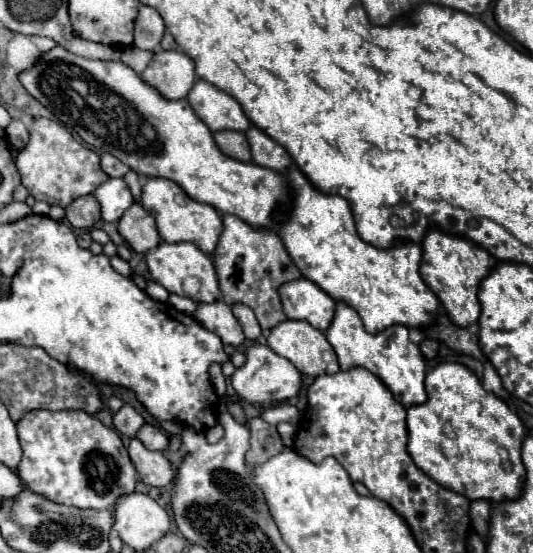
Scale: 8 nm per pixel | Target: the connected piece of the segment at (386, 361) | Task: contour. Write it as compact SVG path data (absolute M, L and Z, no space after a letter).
M337 302L335 316L333 316L329 328L325 330L325 336L337 354L341 370L361 366L361 368L377 374L377 378L381 378L385 382L385 386L393 392L393 396L407 408L413 404L425 402L425 398L427 398L425 384L423 384L425 382L425 360L423 360L419 346L409 340L407 326L395 324L377 334L369 334L363 328L359 314L349 304Z

